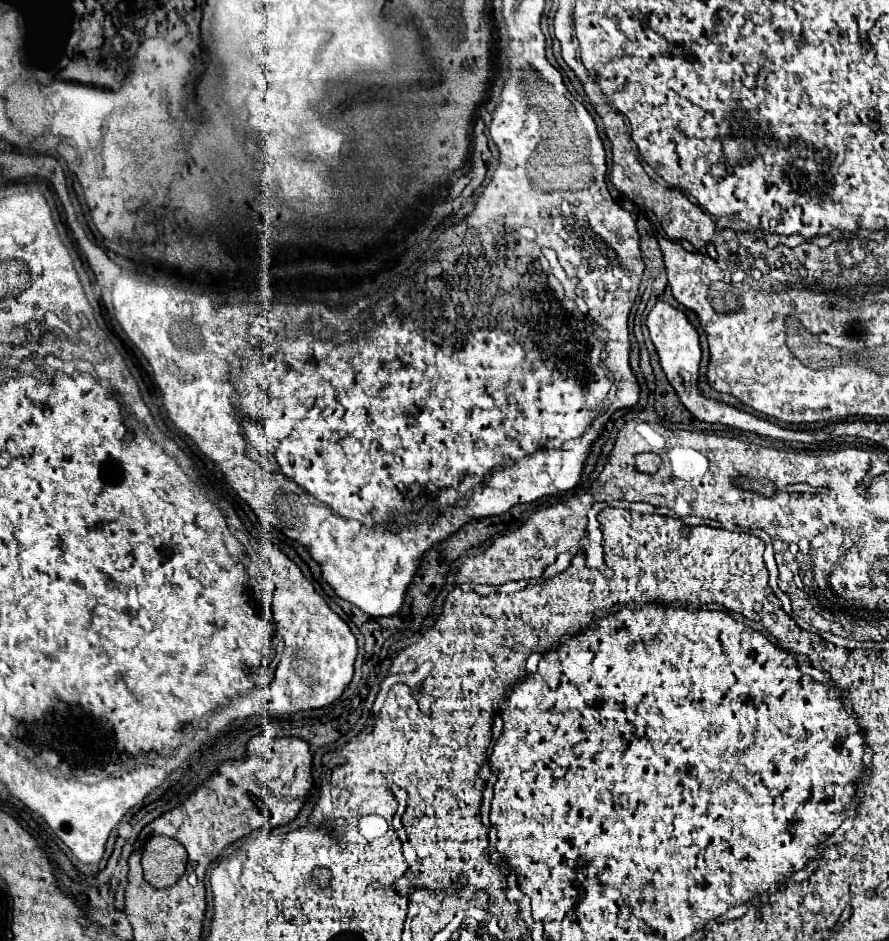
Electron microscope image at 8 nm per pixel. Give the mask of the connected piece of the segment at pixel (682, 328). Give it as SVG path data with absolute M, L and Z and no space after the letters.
M659 301L651 309L651 313L647 317L647 327L649 327L649 333L651 333L651 341L655 343L655 349L657 349L659 363L661 363L663 371L665 371L669 383L673 385L673 389L677 391L681 403L691 411L691 415L695 415L697 419L707 421L707 423L723 423L723 425L729 425L729 427L737 427L737 429L743 429L743 431L751 431L751 433L781 439L781 441L787 441L787 439L789 441L791 439L801 441L799 431L779 427L773 421L759 419L759 417L755 417L751 413L745 413L745 411L739 411L739 409L735 409L735 407L731 407L727 403L705 397L699 391L699 363L701 363L701 355L703 355L701 345L699 345L699 333L697 333L697 329L691 325L691 321L687 319L687 315L681 309L675 309L669 303Z

